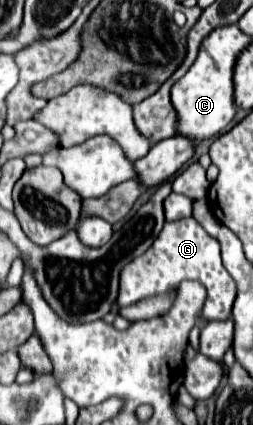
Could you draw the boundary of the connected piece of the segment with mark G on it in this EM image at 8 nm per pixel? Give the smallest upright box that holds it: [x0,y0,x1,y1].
[118,217,236,323]

